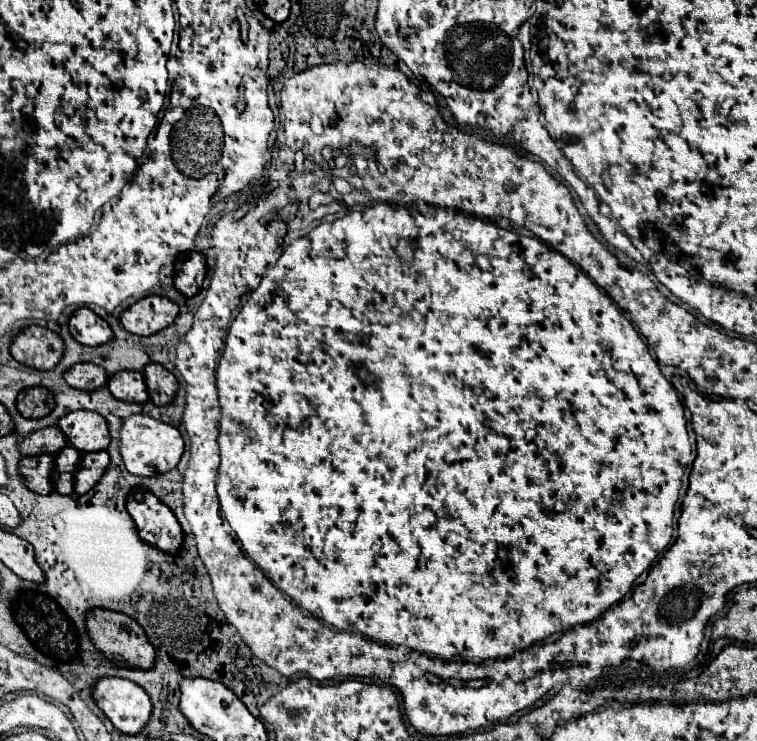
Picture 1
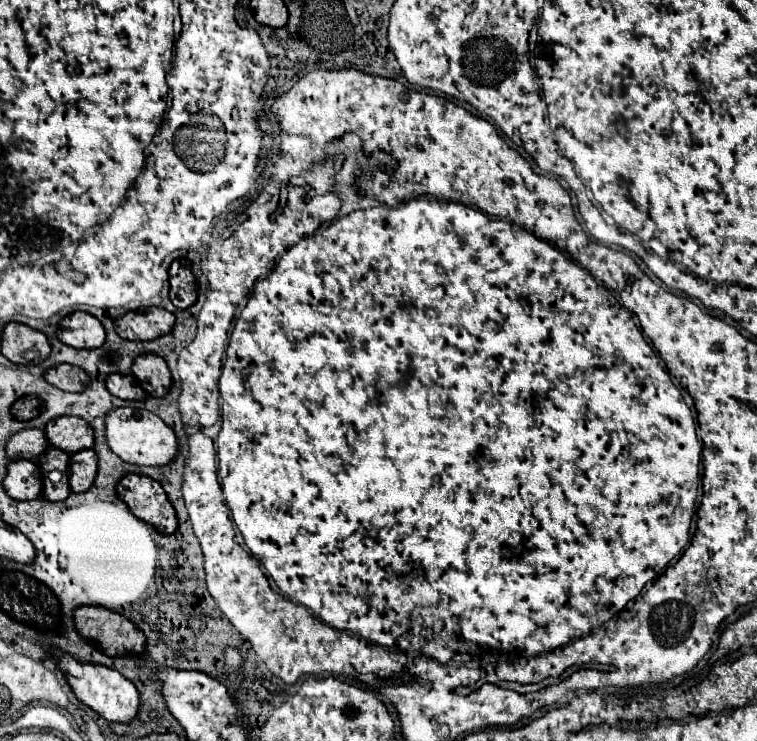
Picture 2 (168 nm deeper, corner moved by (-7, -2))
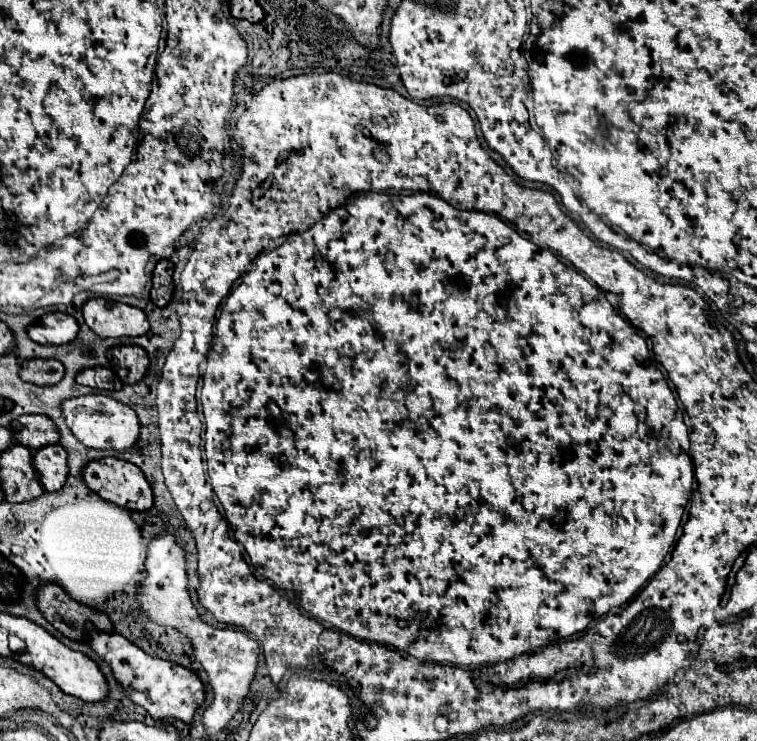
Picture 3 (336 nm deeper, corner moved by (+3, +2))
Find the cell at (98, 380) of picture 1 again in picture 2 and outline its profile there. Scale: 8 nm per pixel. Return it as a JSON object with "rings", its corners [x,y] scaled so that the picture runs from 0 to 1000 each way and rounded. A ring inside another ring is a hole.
{"rings":[[[78,491],[59,499],[59,513],[78,526],[107,529],[115,521],[118,507],[112,507],[112,502],[96,491]]]}

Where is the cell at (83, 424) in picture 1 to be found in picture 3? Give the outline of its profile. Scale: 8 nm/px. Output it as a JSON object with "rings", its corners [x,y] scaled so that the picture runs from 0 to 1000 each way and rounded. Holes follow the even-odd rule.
{"rings":[[[57,559],[28,561],[20,570],[15,570],[12,578],[17,580],[20,594],[41,607],[78,596],[78,583],[75,583],[70,567],[65,567],[65,561],[59,564]]]}

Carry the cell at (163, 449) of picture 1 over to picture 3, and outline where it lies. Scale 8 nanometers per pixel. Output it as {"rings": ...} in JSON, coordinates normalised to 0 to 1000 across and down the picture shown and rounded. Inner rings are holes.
{"rings":[[[123,532],[123,534],[104,534],[83,543],[83,561],[89,575],[96,580],[96,586],[118,605],[131,607],[170,607],[176,599],[181,599],[181,588],[186,586],[186,570],[181,567],[181,559],[168,545],[160,545],[149,537]]]}

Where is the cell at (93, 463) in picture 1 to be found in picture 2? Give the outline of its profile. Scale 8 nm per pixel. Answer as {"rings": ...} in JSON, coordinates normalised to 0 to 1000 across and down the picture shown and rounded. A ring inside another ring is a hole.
{"rings":[[[107,607],[91,613],[91,659],[96,664],[112,664],[120,659],[128,637],[128,621],[123,607]]]}

